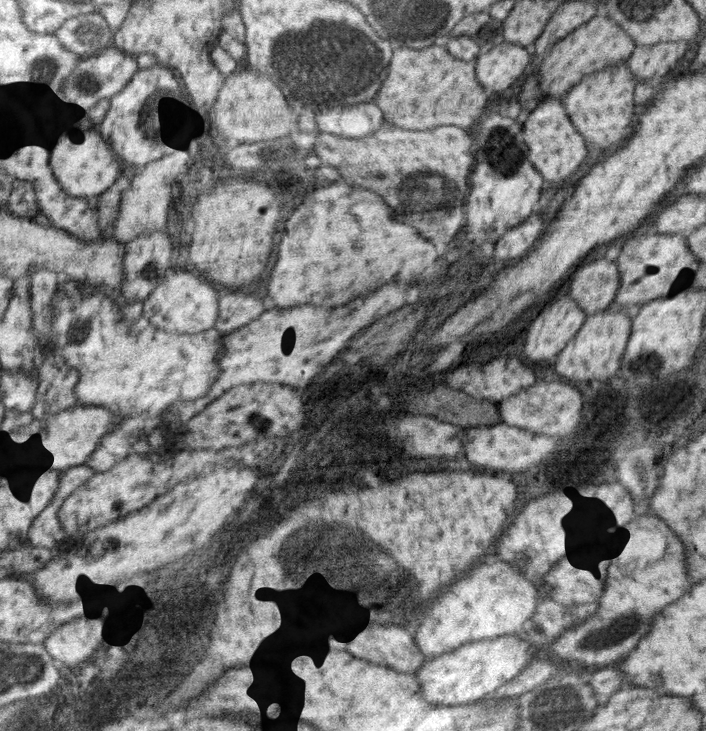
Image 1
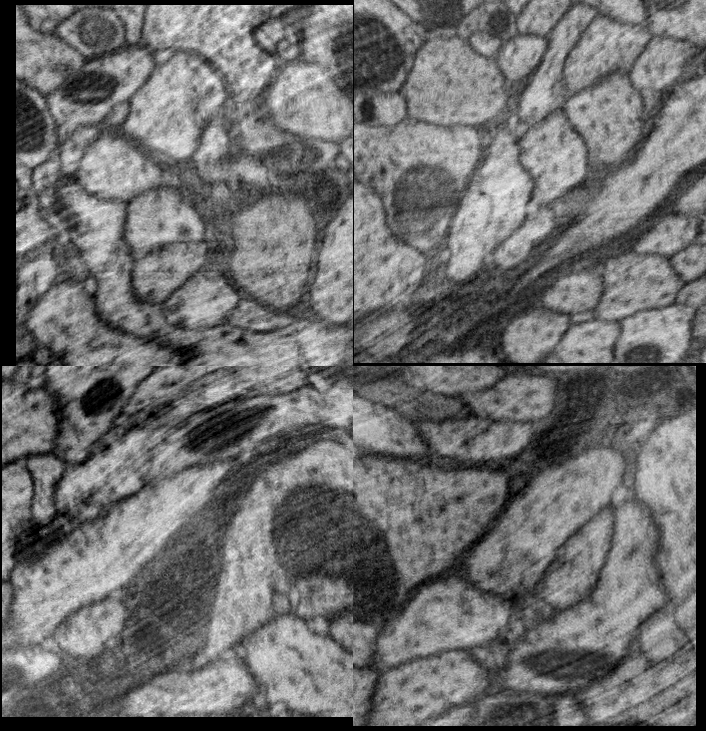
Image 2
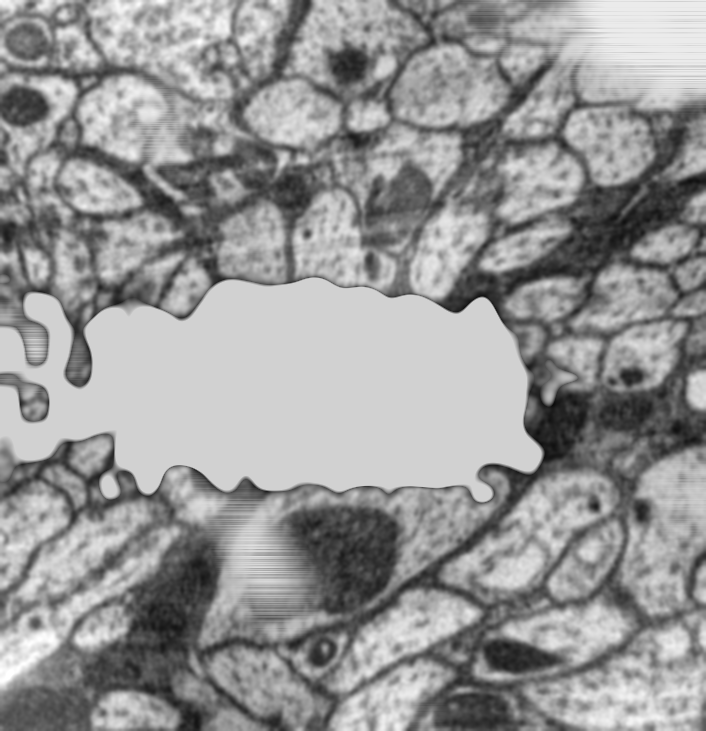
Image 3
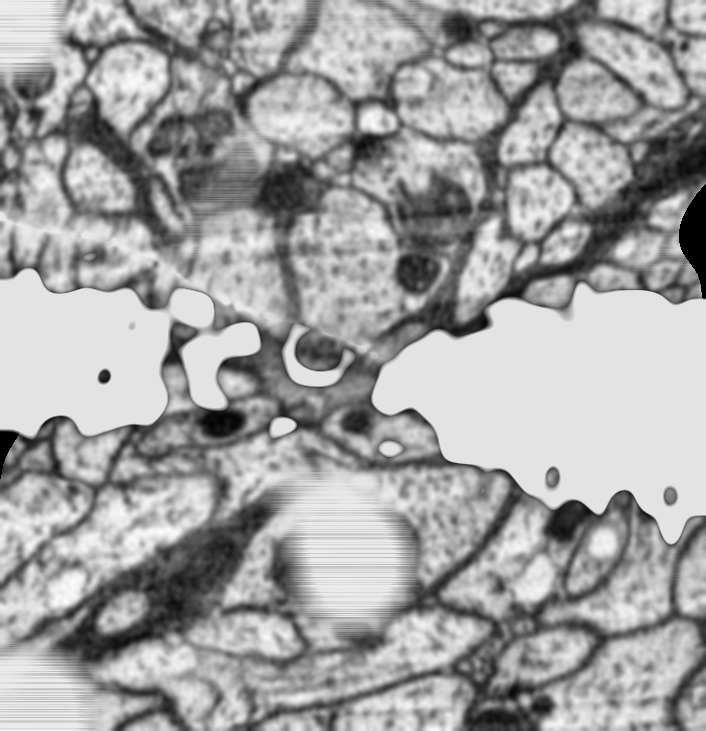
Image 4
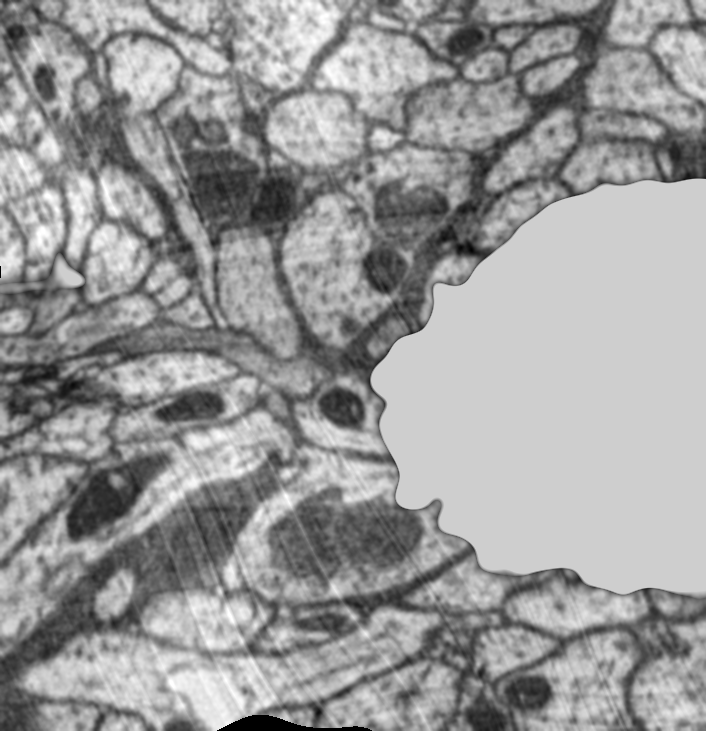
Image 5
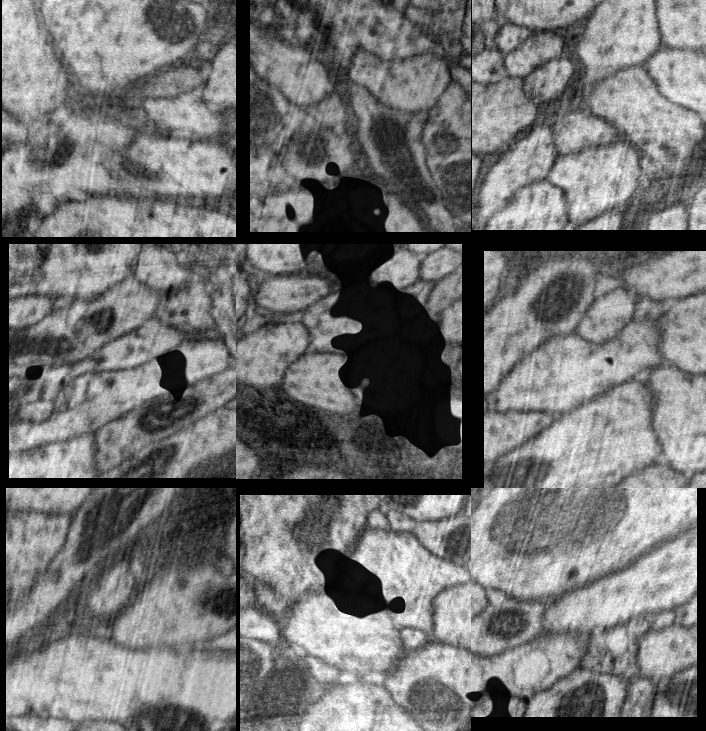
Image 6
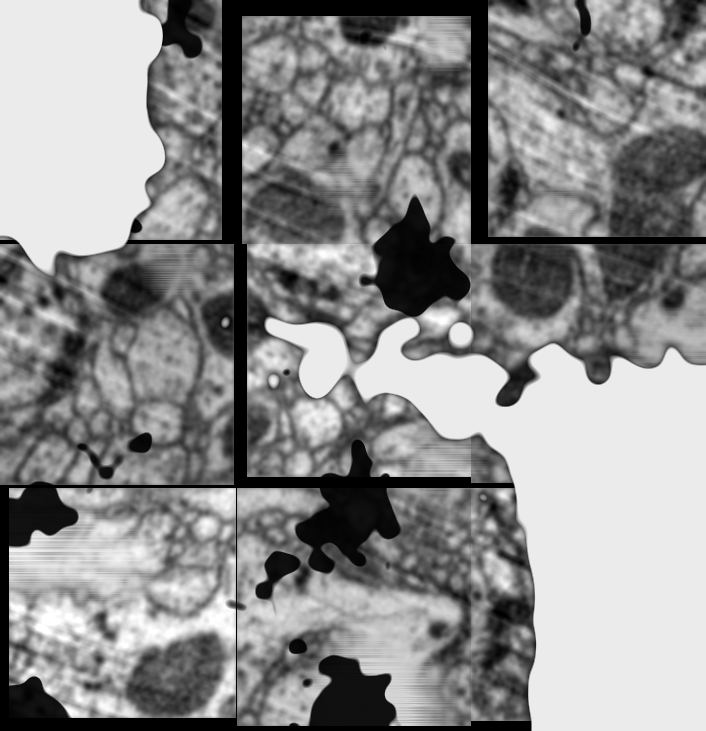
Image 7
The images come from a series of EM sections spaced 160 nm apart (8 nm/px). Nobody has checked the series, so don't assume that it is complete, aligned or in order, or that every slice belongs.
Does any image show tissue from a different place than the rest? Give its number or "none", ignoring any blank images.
7

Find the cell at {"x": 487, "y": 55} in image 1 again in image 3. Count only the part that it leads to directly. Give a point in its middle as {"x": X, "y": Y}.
{"x": 522, "y": 62}

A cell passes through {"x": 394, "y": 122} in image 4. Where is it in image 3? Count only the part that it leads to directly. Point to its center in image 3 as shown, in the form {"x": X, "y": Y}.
{"x": 364, "y": 115}

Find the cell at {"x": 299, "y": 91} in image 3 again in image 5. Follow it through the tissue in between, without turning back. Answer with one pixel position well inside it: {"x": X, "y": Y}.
{"x": 322, "y": 130}

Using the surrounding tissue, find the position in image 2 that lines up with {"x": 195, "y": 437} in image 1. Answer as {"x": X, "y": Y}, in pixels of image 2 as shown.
{"x": 191, "y": 409}

